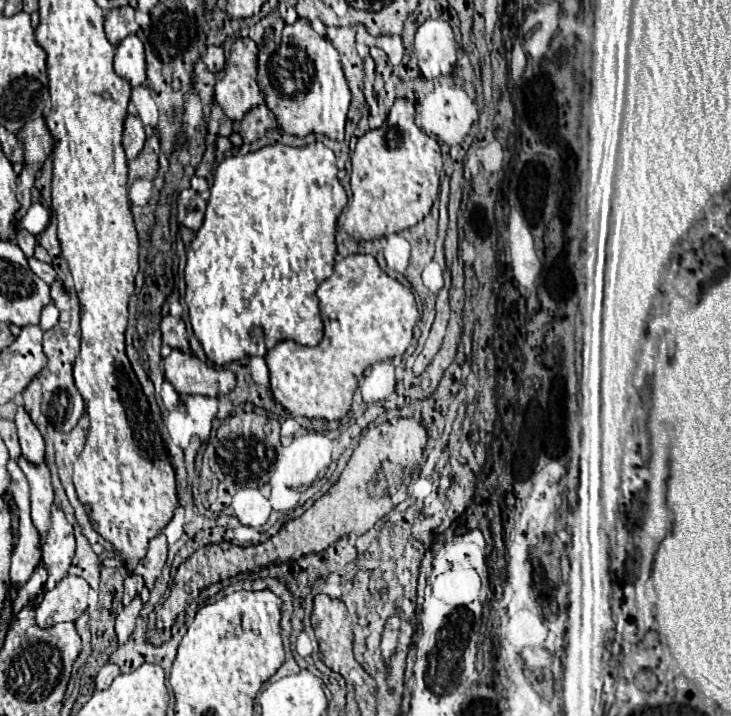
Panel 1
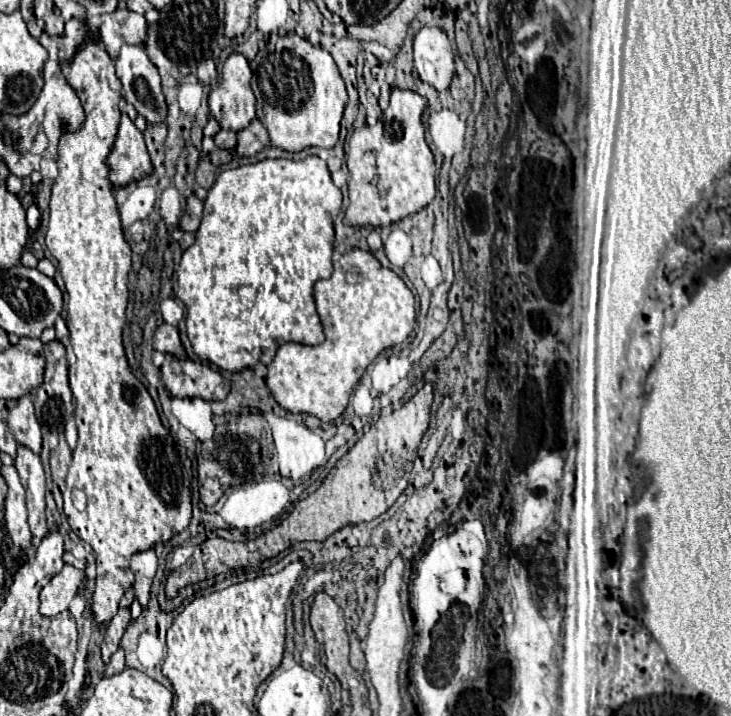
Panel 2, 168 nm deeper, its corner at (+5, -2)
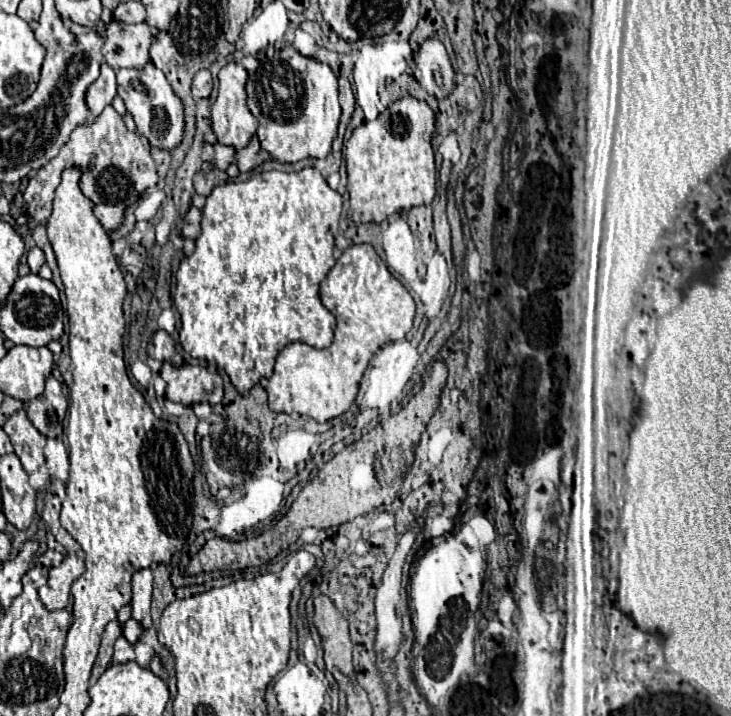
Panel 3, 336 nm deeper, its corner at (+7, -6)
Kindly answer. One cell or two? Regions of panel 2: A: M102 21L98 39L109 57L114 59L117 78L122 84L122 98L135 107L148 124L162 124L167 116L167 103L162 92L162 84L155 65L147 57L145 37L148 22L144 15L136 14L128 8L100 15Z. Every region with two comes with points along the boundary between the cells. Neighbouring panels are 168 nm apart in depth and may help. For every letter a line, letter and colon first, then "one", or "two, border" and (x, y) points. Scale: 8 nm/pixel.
A: two, border (143, 44), (126, 43), (114, 59)

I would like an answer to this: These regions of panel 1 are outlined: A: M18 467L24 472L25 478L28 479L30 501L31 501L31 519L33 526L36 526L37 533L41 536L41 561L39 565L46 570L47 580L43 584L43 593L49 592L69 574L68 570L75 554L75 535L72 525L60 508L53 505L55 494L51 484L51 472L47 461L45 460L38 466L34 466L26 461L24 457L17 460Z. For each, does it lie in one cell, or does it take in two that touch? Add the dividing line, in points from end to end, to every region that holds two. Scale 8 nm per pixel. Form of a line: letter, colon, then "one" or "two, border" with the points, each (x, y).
A: two, border (53, 505), (50, 508), (50, 524), (43, 541)

